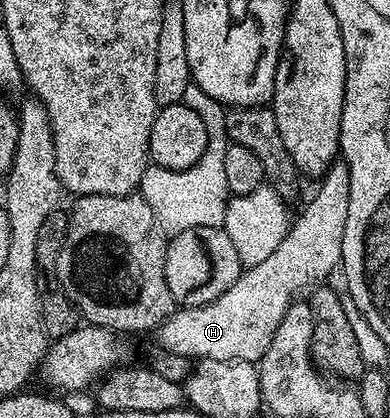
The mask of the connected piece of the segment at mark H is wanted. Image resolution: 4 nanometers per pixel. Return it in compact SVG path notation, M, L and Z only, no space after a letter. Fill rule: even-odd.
M337 158L324 174L320 188L305 206L298 218L294 218L283 240L272 255L261 264L247 267L226 291L212 302L200 306L179 307L157 329L156 335L165 352L185 356L189 360L210 359L216 361L250 361L257 363L268 352L278 324L295 300L309 295L323 283L332 270L341 265L342 239L346 232L350 208L350 170L343 158Z

